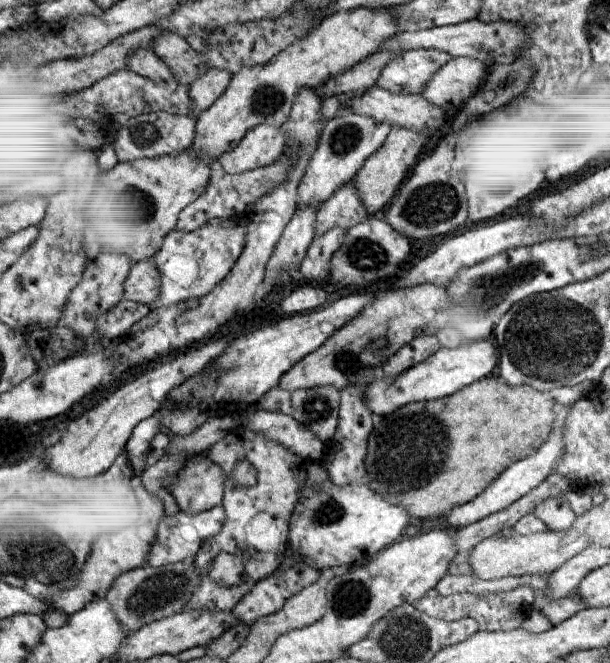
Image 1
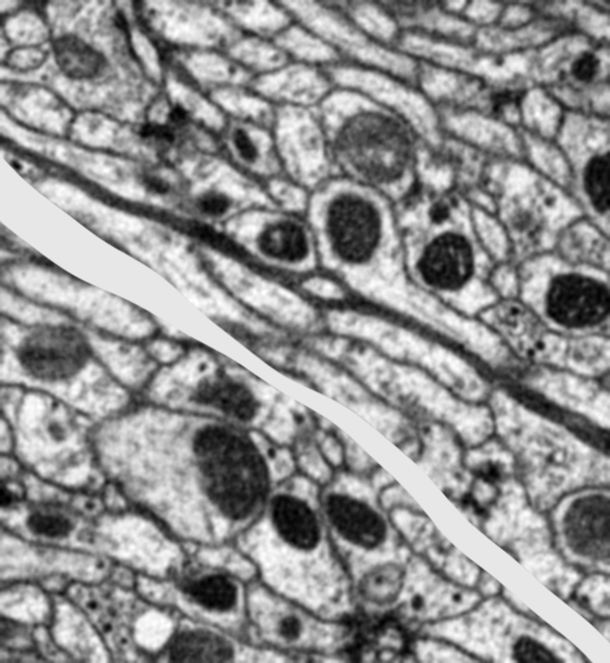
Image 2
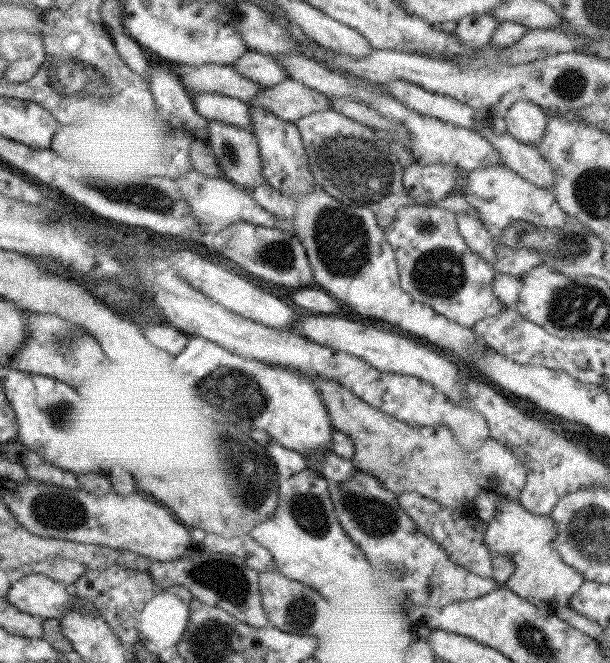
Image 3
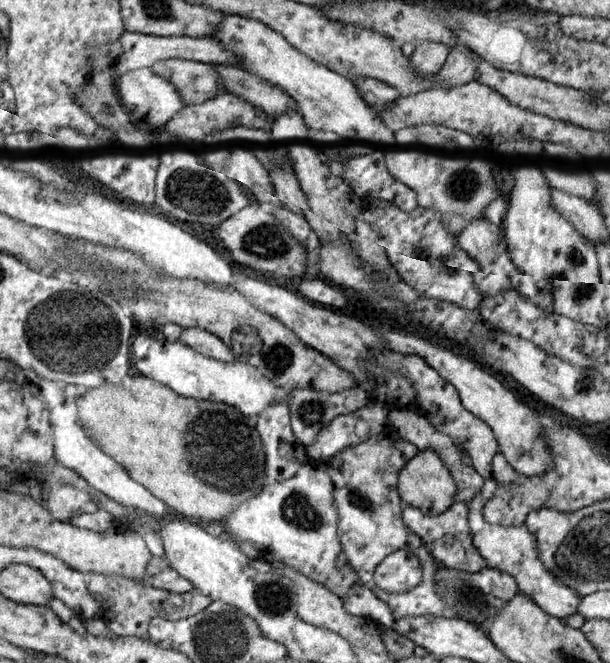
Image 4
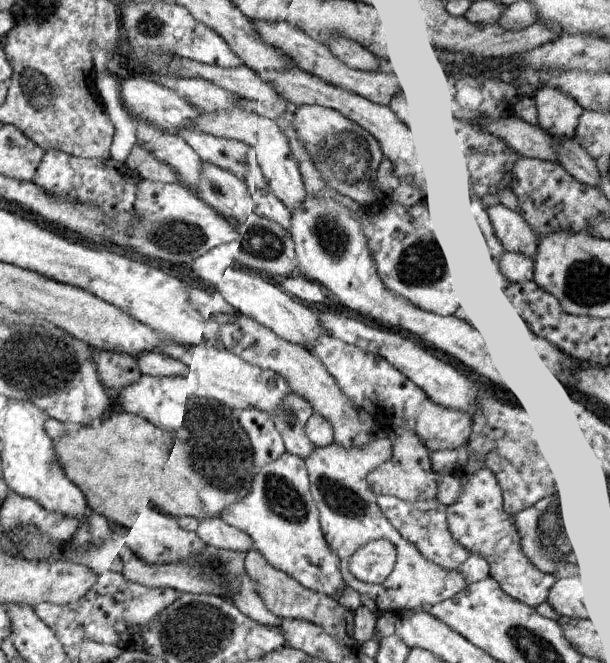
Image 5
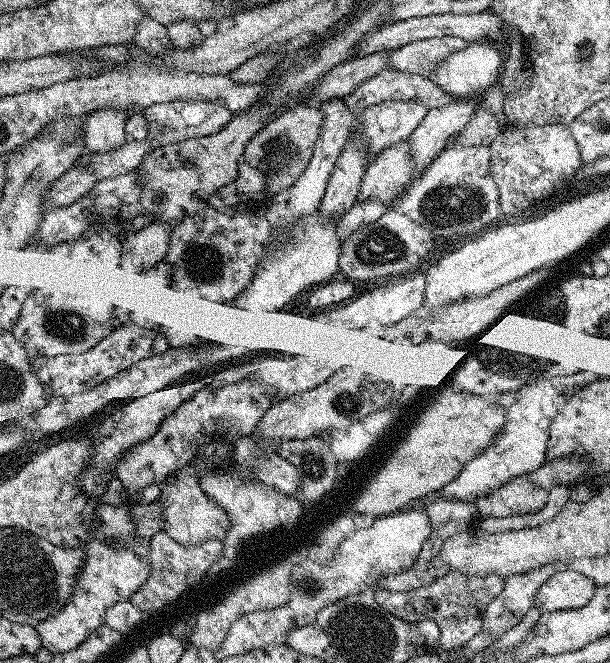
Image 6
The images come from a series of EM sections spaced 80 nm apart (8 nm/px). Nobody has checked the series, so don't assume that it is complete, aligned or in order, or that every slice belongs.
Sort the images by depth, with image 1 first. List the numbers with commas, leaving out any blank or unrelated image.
1, 4, 6, 5, 2, 3

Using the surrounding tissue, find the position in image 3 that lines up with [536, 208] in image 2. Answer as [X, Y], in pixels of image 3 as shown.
[528, 218]

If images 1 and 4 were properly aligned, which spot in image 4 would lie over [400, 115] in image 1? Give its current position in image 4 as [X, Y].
[194, 129]

